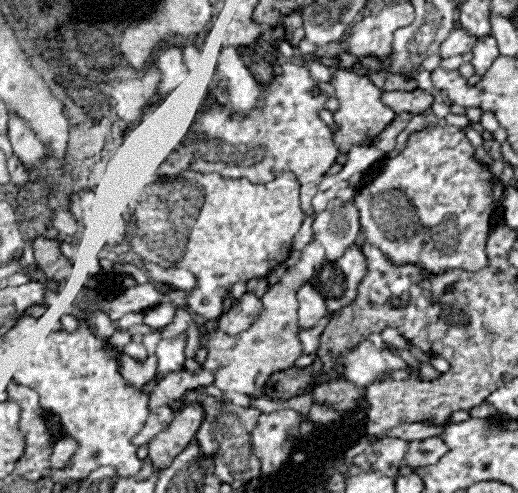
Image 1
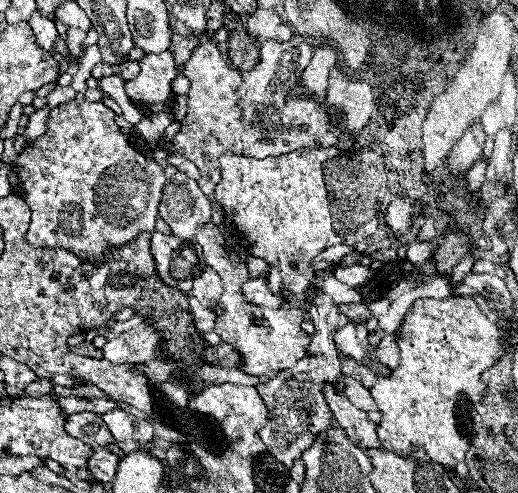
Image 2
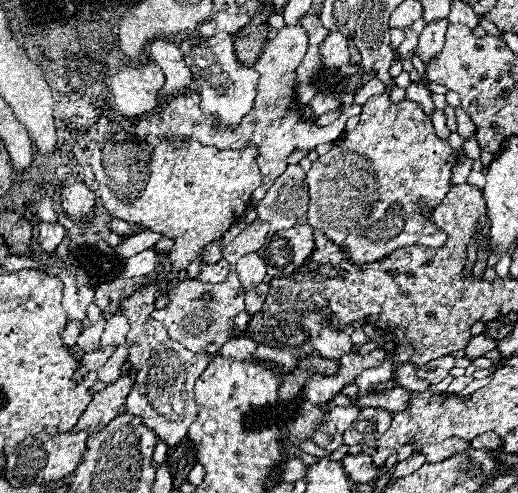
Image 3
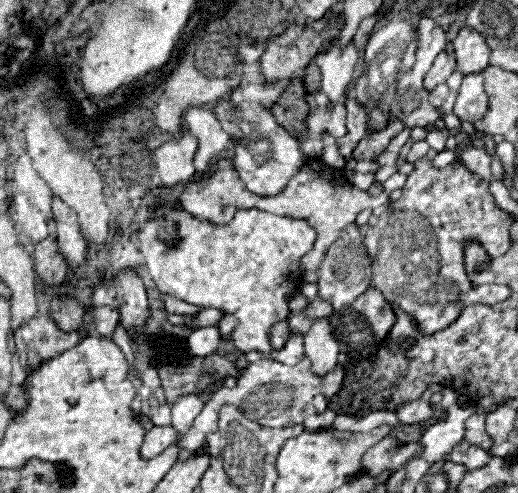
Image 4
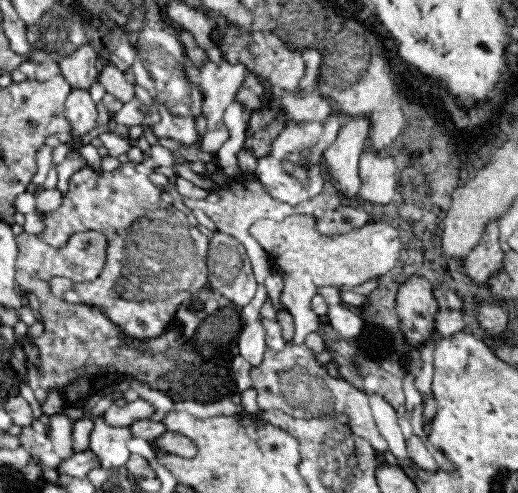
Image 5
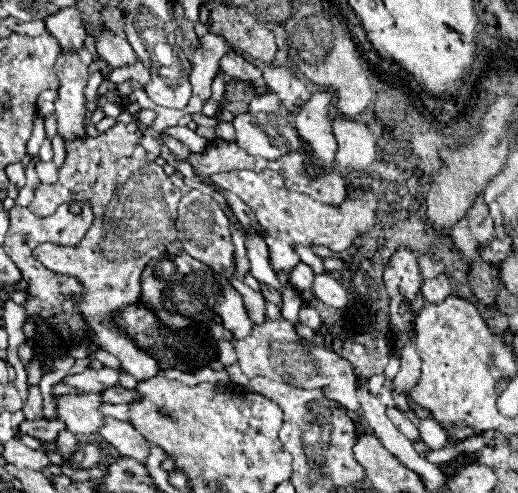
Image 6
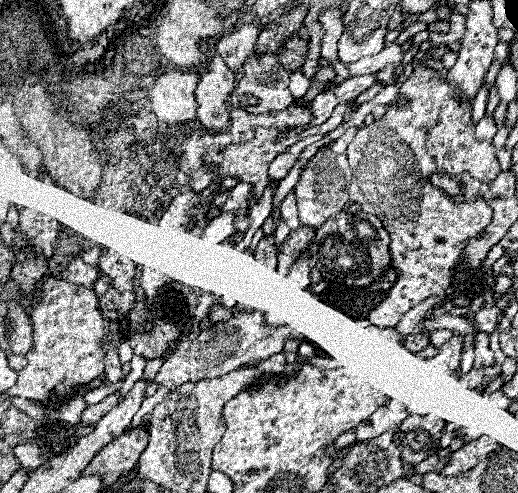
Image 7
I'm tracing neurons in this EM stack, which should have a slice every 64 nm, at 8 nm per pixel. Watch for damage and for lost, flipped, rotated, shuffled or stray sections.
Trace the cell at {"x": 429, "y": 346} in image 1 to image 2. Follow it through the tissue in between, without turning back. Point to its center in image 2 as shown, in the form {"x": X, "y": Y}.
{"x": 36, "y": 298}

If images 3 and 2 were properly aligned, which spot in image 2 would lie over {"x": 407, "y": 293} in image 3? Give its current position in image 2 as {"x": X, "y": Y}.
{"x": 55, "y": 295}

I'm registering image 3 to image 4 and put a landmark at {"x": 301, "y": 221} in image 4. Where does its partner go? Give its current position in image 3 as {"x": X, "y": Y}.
{"x": 251, "y": 158}

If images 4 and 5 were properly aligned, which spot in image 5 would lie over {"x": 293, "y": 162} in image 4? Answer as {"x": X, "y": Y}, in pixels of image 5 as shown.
{"x": 269, "y": 171}

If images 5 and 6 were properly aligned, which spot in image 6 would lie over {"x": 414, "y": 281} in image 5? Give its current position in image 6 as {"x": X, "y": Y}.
{"x": 403, "y": 242}

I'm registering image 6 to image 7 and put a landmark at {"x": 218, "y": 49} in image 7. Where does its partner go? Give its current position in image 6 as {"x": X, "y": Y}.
{"x": 310, "y": 102}

